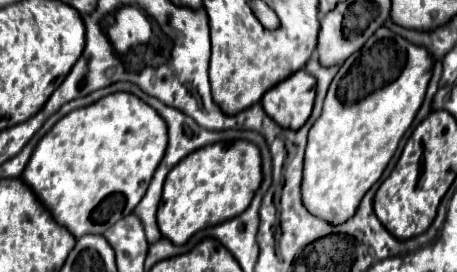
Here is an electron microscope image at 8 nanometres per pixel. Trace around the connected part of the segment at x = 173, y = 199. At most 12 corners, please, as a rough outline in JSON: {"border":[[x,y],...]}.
{"border":[[248,140],[178,162],[158,206],[172,244],[240,216],[262,184]]}

